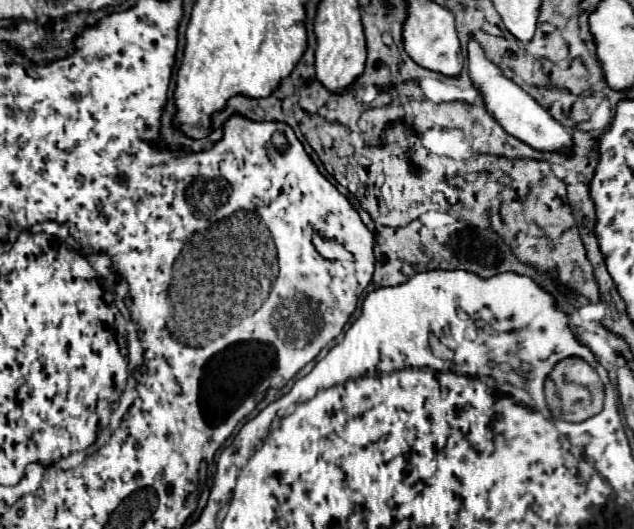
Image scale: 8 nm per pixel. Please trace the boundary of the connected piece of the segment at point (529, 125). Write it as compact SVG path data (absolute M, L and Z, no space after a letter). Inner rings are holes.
M470 40L470 44L468 44L468 70L470 70L470 78L472 78L474 86L484 96L486 110L500 122L500 126L508 134L516 136L518 140L530 144L532 148L536 148L540 152L568 152L568 148L572 148L572 132L566 130L560 122L556 122L518 84L504 78L500 68L496 68L496 64L492 64L490 60L486 60L480 44L474 42L474 40Z

